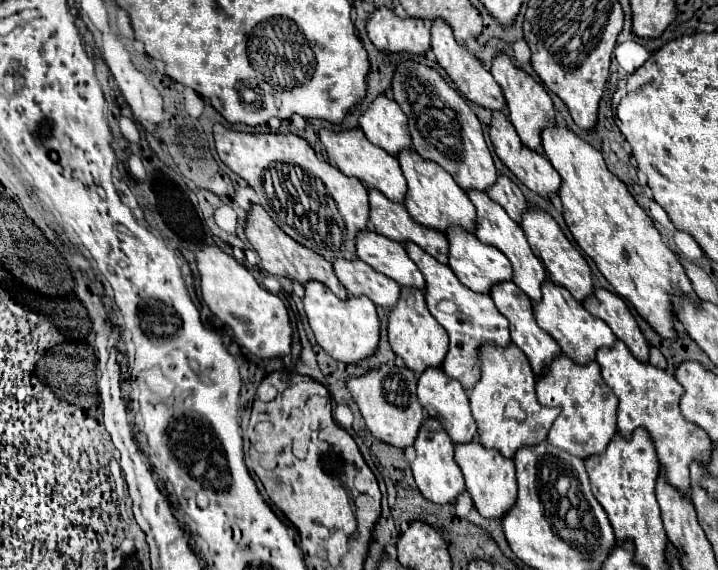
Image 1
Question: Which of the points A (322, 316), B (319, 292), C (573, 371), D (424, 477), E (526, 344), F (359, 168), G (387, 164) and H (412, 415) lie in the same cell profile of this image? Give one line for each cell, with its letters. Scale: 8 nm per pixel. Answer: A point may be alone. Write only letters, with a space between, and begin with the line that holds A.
A B
C
D
E
F G
H

